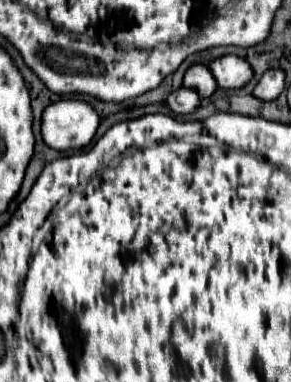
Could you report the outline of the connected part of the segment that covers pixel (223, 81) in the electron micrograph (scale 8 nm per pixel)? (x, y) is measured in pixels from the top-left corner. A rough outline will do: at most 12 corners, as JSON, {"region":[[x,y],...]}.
{"region":[[238,55],[218,57],[208,67],[218,87],[240,89],[254,75]]}

